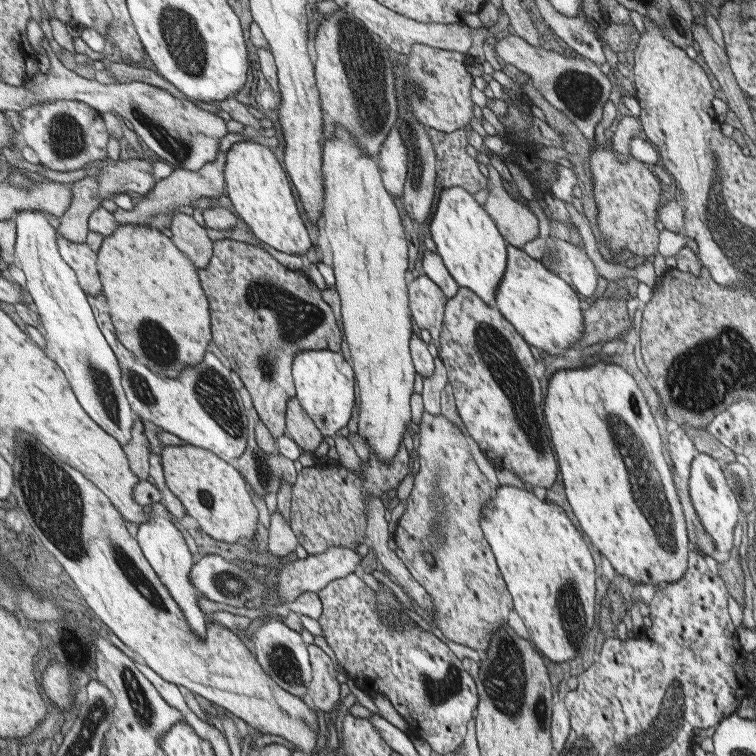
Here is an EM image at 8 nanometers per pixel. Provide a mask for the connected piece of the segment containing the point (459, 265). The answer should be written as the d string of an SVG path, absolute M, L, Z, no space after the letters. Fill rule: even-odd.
M461 187L442 189L434 215L429 220L429 232L435 243L435 254L442 258L447 273L458 286L471 290L484 304L495 309L495 288L505 268L505 240L473 195Z

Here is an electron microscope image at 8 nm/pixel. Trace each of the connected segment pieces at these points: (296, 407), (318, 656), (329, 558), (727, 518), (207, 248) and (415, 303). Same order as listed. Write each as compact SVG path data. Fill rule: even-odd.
M297 397L290 400L286 419L287 434L303 450L316 453L319 448L324 448L324 434Z
M313 643L308 647L313 665L313 680L308 693L301 698L312 709L334 714L341 700L341 683L337 678L339 662L333 662L329 654L325 654L319 646Z
M331 546L325 552L311 556L310 553L303 558L296 558L294 561L283 565L278 573L275 574L277 583L275 590L279 600L293 602L297 600L302 594L309 592L321 592L327 588L327 584L333 583L338 578L343 578L349 573L353 573L354 568L359 564L360 557L355 550L349 550L342 546Z
M699 453L691 461L690 475L686 484L691 504L701 520L703 529L711 536L714 548L721 552L729 552L731 544L733 544L733 526L736 526L735 522L739 522L737 520L739 508L737 508L737 500L735 500L733 492L729 490L723 474L719 470L719 464L711 456Z
M176 212L173 215L172 240L175 245L194 260L200 271L209 267L213 259L214 241L209 237L208 227L201 226L190 212Z
M424 275L413 278L406 287L410 318L415 322L415 326L429 332L430 342L436 347L439 346L445 295Z

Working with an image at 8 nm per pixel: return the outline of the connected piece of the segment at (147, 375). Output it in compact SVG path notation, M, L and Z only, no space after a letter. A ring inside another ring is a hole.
M103 292L97 296L89 296L90 304L122 365L122 384L134 411L145 420L154 422L163 431L179 436L185 444L215 452L228 463L241 458L250 440L247 410L252 396L237 372L231 367L227 368L213 352L208 352L201 364L187 367L178 378L163 377L151 372L150 368L143 364L143 361L139 361L134 352L119 340L105 296Z

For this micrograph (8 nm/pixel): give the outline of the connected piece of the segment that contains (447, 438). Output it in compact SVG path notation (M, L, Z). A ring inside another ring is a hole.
M424 412L421 415L418 436L421 436L419 454L423 454L423 469L414 476L413 486L406 499L405 510L397 522L392 539L396 549L394 553L411 576L425 589L430 596L434 610L431 621L447 640L467 646L473 650L486 650L487 642L495 630L507 625L507 616L515 612L514 602L507 592L507 584L503 584L499 566L495 566L495 556L491 546L485 542L479 524L482 523L481 508L487 499L495 496L495 484L483 475L483 464L475 460L479 456L479 444L459 428L451 420L442 415ZM422 552L429 552L434 558L431 564L426 563Z

